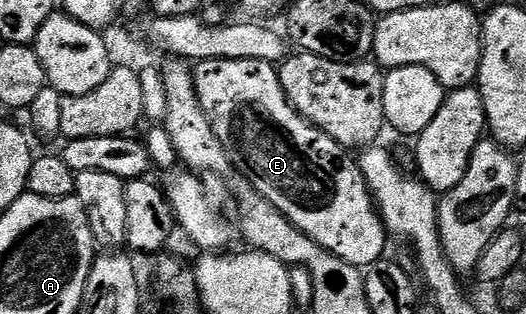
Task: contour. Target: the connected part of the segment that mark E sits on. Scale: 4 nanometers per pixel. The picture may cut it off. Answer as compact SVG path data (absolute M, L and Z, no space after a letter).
M259 60L196 63L193 84L197 89L197 99L203 112L207 112L207 120L211 120L215 136L219 136L219 144L223 144L236 173L247 179L254 190L258 190L284 218L289 219L291 225L315 240L315 244L358 268L368 268L372 262L382 261L387 231L361 175L358 159L354 155L352 158L346 147L331 140L331 136L313 126L289 103L277 72L274 63Z

